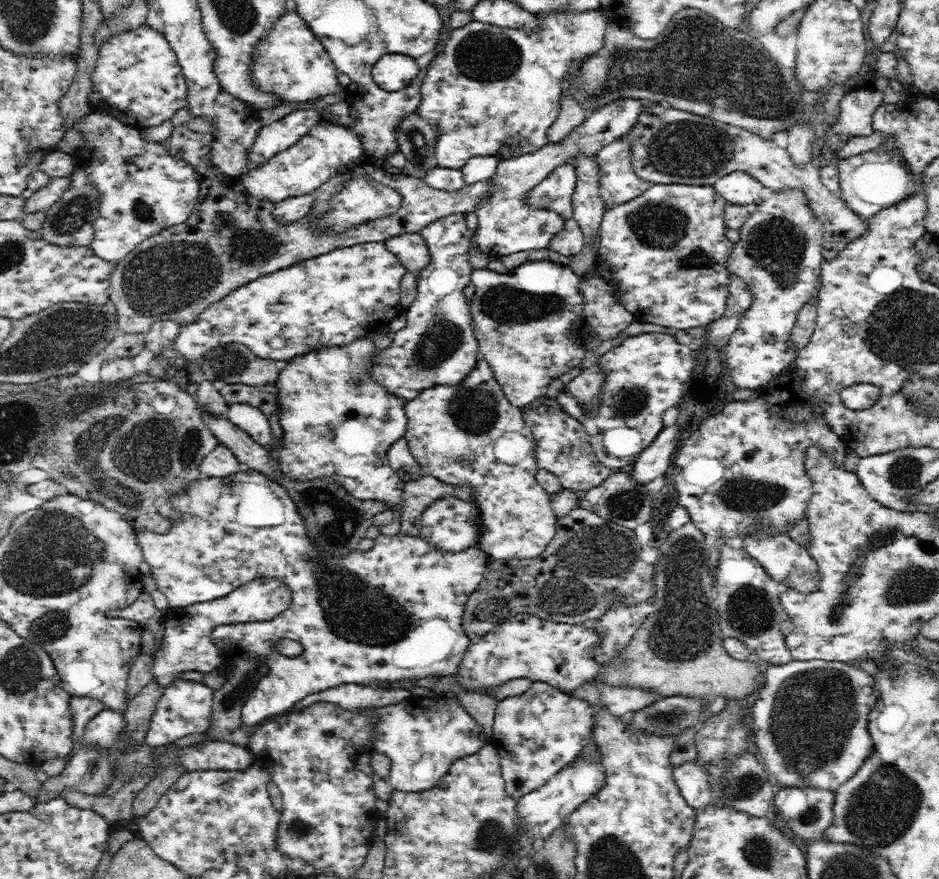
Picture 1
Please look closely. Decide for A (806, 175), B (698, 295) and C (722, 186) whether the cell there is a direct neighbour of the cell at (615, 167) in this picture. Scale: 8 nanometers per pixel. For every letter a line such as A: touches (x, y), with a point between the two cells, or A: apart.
A: touches (632, 163)
B: touches (630, 199)
C: apart

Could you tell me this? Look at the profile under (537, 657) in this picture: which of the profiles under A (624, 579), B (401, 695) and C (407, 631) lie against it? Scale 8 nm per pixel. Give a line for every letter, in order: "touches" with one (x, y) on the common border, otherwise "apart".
A: touches (533, 615)
B: apart
C: touches (461, 659)

